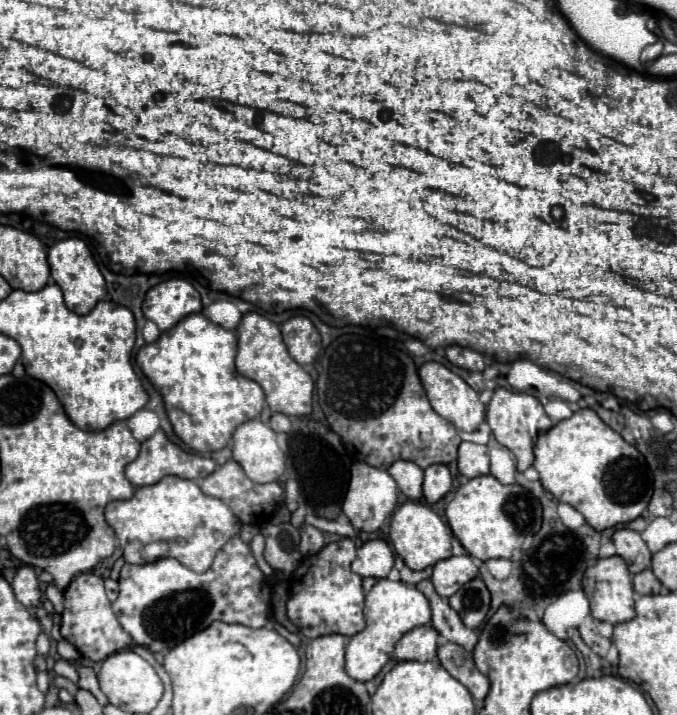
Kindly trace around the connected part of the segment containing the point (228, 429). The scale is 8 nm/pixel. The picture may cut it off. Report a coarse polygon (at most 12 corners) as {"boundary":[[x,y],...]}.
{"boundary":[[198,312],[136,354],[174,432],[222,450],[262,412],[238,336]]}

